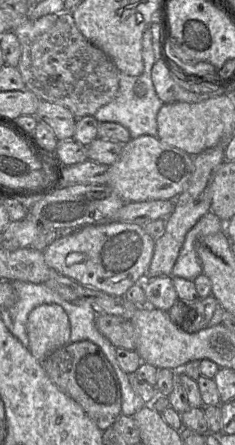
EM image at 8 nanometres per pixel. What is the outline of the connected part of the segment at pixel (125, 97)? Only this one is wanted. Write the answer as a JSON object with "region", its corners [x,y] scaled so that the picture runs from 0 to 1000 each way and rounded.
{"region":[[[626,61],[604,85],[604,130],[613,160],[596,171],[553,171],[506,160],[506,200],[498,216],[451,236],[426,240],[396,258],[421,274],[494,274],[536,285],[557,310],[600,303],[668,306],[668,254],[698,234],[672,218],[643,175],[643,157],[664,139],[647,103],[647,74]]]}

